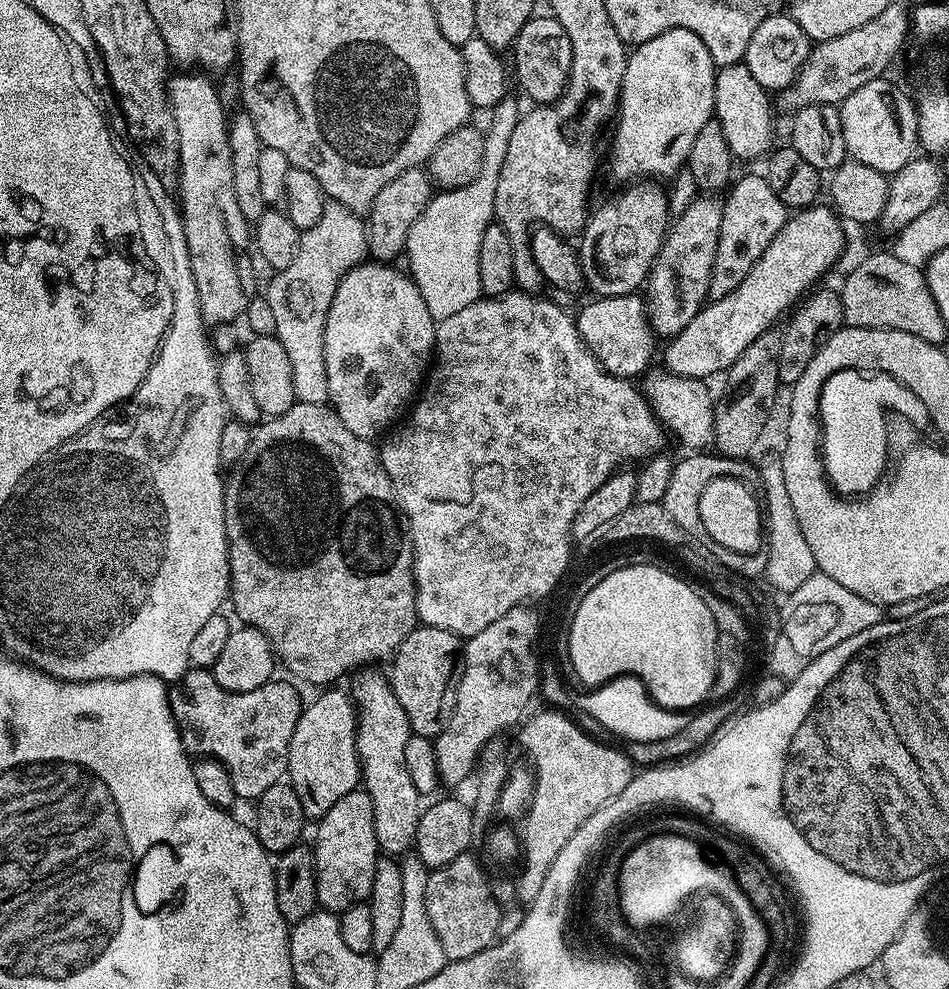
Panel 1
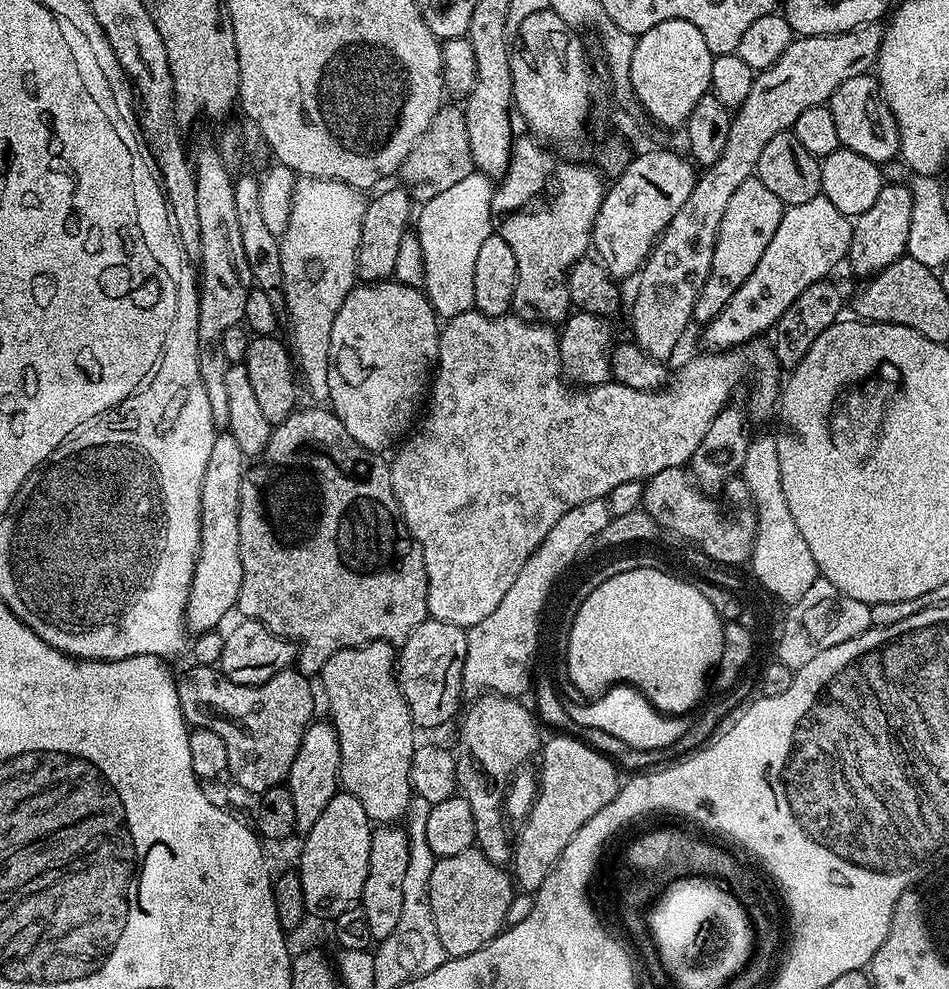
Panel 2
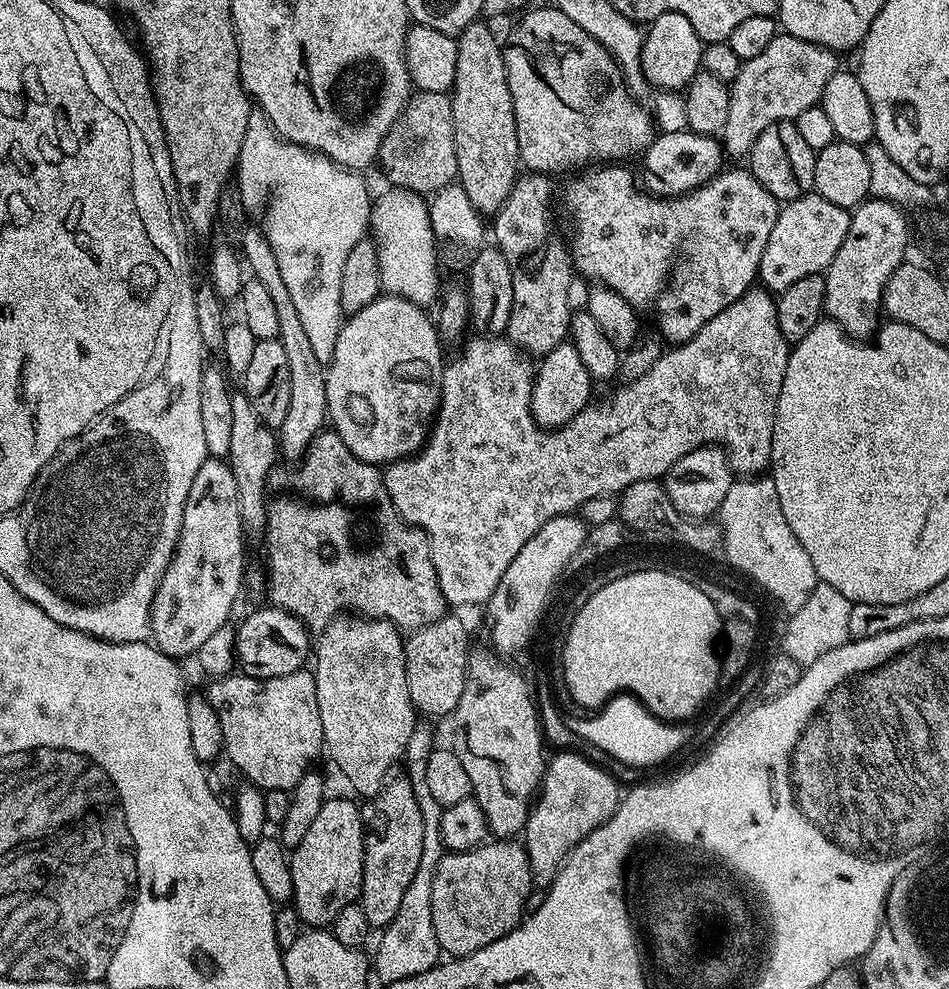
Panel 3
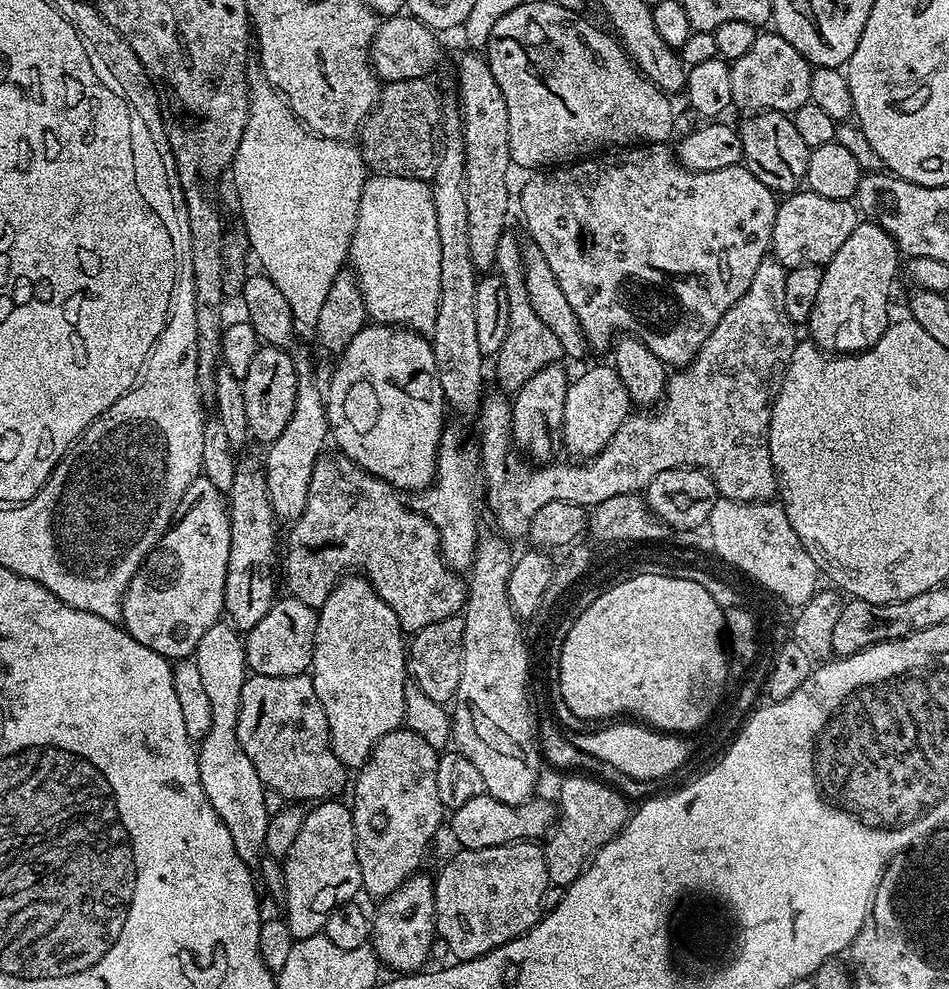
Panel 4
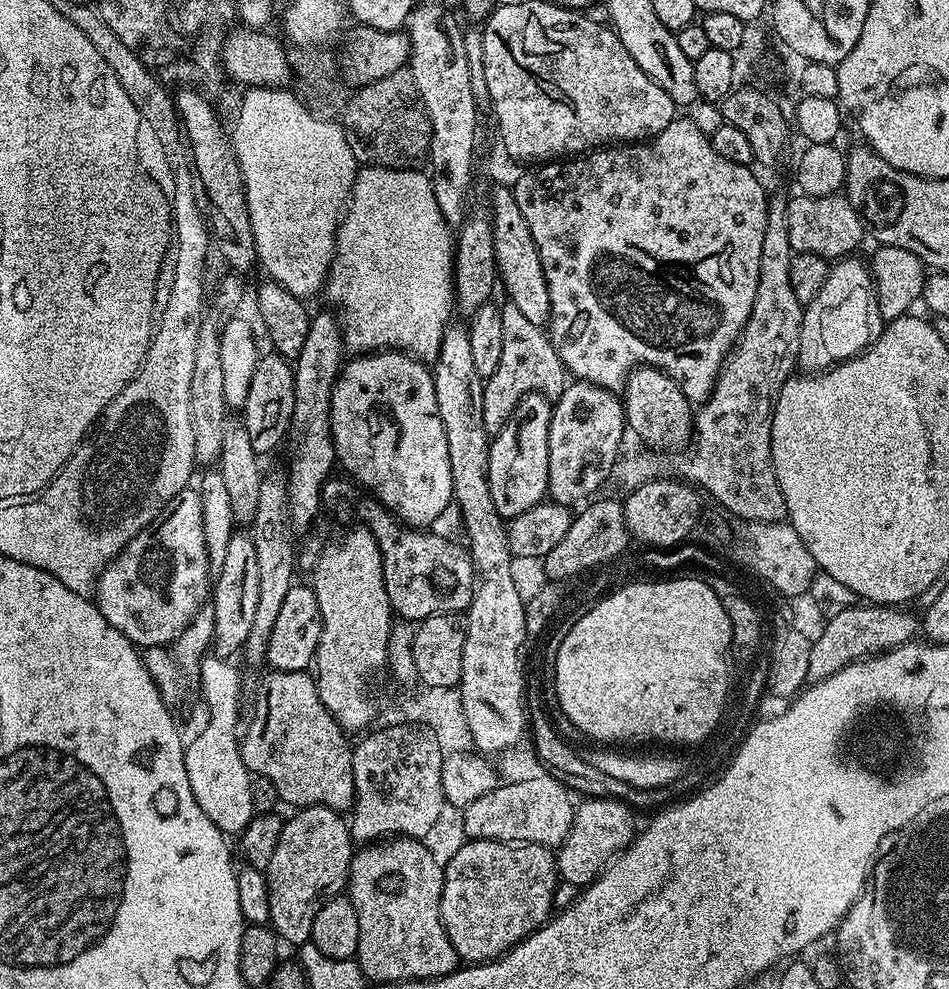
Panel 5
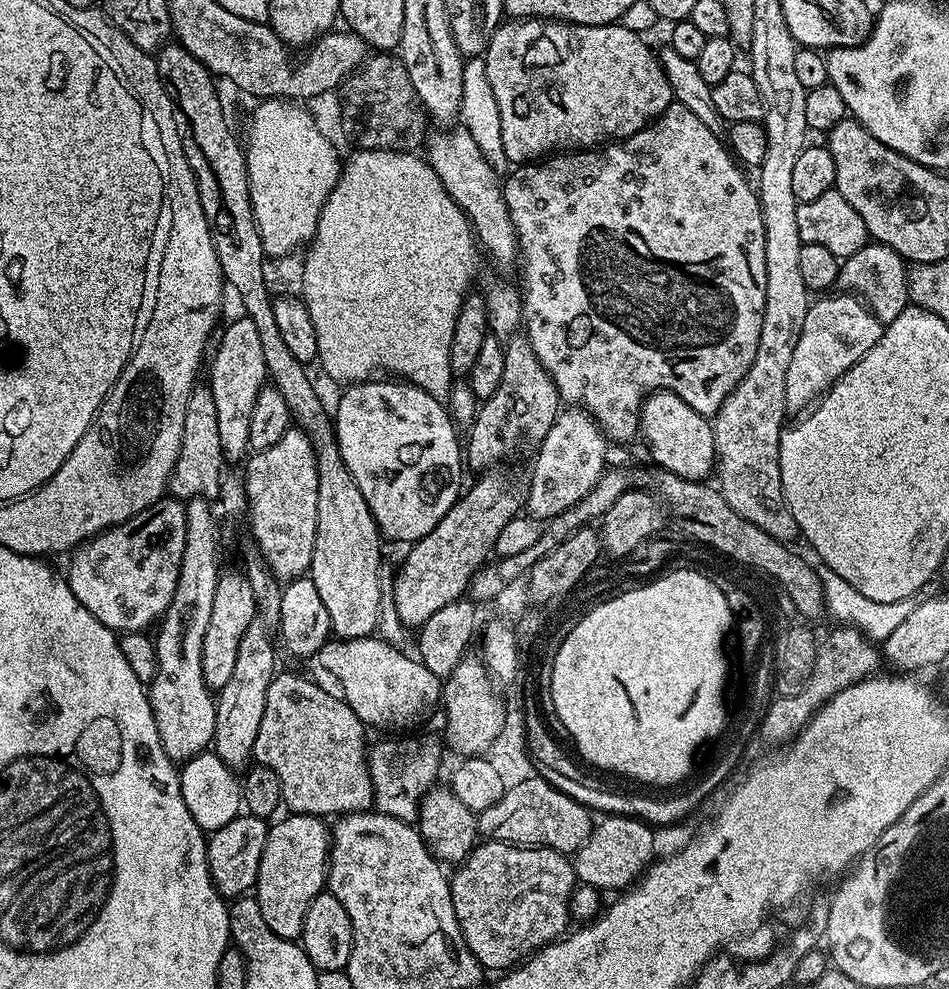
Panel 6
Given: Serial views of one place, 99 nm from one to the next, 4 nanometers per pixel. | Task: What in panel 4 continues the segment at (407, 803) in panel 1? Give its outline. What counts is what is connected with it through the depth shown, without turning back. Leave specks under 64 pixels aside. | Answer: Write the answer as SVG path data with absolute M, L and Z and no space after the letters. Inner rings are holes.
M345 574L337 580L336 585L330 590L326 602L318 610L316 617L316 633L314 634L314 654L312 655L312 667L310 675L314 682L314 694L318 694L318 702L322 702L322 710L326 710L326 722L328 723L328 737L332 739L332 749L337 758L343 763L345 769L356 770L360 765L368 761L368 755L374 750L374 746L386 734L401 727L404 723L404 699L406 698L406 686L410 682L408 666L406 663L406 636L400 630L398 614L378 598L374 586L362 574Z

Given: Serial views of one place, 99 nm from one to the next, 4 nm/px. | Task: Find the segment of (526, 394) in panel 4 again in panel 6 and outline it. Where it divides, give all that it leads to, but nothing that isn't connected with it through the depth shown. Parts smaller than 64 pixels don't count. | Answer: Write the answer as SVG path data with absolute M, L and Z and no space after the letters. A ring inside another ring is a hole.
M489 470L479 477L472 489L460 499L453 500L450 510L434 526L411 545L400 564L400 573L394 576L394 601L398 615L409 629L419 629L442 606L461 599L468 591L472 577L484 567L493 555L502 526L525 507L525 485L519 484L508 472Z

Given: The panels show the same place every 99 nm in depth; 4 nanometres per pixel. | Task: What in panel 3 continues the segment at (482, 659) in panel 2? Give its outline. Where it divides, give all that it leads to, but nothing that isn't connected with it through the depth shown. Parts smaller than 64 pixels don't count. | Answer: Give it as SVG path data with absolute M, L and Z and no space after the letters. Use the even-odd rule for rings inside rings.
M579 515L555 516L514 554L514 562L506 566L506 574L502 574L486 605L492 648L498 646L504 648L504 652L512 652L512 648L520 648L520 644L532 636L532 624L536 624L536 616L540 616L540 608L544 608L544 596L561 583L563 572L589 531L589 525Z

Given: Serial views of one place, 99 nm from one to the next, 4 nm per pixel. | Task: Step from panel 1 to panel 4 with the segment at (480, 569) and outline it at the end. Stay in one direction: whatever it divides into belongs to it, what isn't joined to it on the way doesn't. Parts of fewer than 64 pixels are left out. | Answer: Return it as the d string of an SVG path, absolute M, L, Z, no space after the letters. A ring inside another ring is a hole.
M769 254L762 262L758 262L758 270L754 270L754 279L750 281L750 290L746 290L746 294L742 294L742 298L738 298L738 302L734 302L734 306L730 306L726 314L722 314L718 326L714 326L710 338L706 338L702 350L698 350L695 358L669 375L668 386L658 407L647 414L629 415L609 444L587 462L548 462L543 466L533 466L514 447L511 430L512 405L509 397L504 394L485 395L478 413L480 464L484 467L485 478L488 479L488 504L496 515L496 524L501 528L499 531L508 538L523 537L534 514L542 510L546 502L561 500L595 506L606 502L606 498L614 498L614 494L639 493L647 489L654 474L662 474L662 470L675 468L701 468L714 482L717 493L726 499L752 504L771 501L778 492L776 471L768 445L772 403L776 400L776 391L782 386L782 378L798 343L797 325L786 314L787 277L786 269L775 256ZM452 430L445 431L441 436L436 457L436 479L426 488L420 489L411 497L410 506L416 512L420 512L434 525L440 535L440 552L453 572L460 574L471 569L472 556L476 553L474 535L472 531L476 528L476 520L472 517L472 488L468 485L468 472L464 469L464 456L460 453L460 440L452 433Z

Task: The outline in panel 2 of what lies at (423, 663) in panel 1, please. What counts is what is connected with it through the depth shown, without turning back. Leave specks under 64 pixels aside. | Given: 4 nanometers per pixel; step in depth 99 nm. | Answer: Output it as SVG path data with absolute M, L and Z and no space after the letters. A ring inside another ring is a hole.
M424 620L399 645L396 657L396 680L400 683L406 706L410 706L412 722L417 729L440 728L461 711L460 700L464 696L464 663L468 633L450 622Z

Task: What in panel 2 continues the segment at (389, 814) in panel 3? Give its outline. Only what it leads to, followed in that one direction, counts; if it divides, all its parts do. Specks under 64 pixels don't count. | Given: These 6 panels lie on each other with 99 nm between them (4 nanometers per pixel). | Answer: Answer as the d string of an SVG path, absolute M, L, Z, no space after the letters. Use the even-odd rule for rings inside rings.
M380 826L372 833L370 862L366 870L366 886L360 895L360 904L366 910L373 941L379 942L394 934L402 914L402 881L406 875L406 862L410 860L408 833L400 826Z

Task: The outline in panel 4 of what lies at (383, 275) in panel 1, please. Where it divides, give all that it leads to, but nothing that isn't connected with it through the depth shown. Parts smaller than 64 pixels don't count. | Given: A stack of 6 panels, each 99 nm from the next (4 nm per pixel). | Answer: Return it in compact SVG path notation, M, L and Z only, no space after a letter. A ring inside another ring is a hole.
M368 326L354 334L348 347L339 353L338 360L340 365L333 370L328 388L326 384L326 403L330 436L340 443L339 451L355 460L371 476L378 476L405 493L415 494L428 487L436 479L438 445L446 431L442 382L436 380L434 350L429 341L411 330Z

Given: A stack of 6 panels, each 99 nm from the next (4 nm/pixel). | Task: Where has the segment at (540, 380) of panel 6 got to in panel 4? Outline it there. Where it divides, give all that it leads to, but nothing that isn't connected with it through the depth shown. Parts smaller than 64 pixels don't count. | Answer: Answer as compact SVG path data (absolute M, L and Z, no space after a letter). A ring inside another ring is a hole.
M523 275L503 277L506 286L506 306L510 310L510 323L506 325L506 342L502 342L500 351L494 357L496 363L496 380L503 391L515 394L519 388L538 374L544 367L555 365L561 359L562 353L558 338L554 338L550 326L534 314L534 306L530 306L530 298L526 294Z

